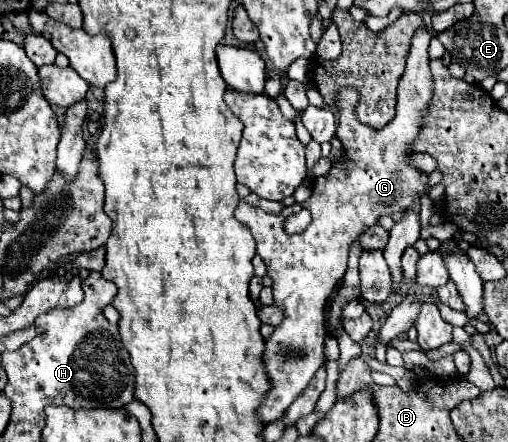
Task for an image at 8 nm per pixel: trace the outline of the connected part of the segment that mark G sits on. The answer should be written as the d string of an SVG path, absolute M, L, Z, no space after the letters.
M423 27L413 35L411 51L403 79L399 81L401 99L397 115L383 129L375 131L355 119L355 103L359 93L355 89L343 89L339 93L339 127L337 139L345 147L345 155L333 163L331 171L315 179L313 193L307 199L305 207L311 211L313 221L309 227L297 235L289 235L283 227L285 219L297 213L301 207L285 207L279 215L265 213L263 209L247 203L239 203L235 219L243 223L255 243L257 255L267 265L267 275L273 279L273 299L275 305L283 311L285 319L275 327L273 335L265 341L263 367L269 375L271 389L263 397L263 405L257 409L257 415L263 423L273 423L281 419L287 407L307 389L309 381L317 369L325 363L323 343L327 337L325 309L327 299L335 291L335 285L345 275L349 245L371 225L377 223L377 217L391 215L393 211L403 211L415 205L421 193L427 193L427 175L411 167L407 155L407 143L415 139L421 127L421 115L427 109L433 91L433 79L429 73L429 47L431 35Z

